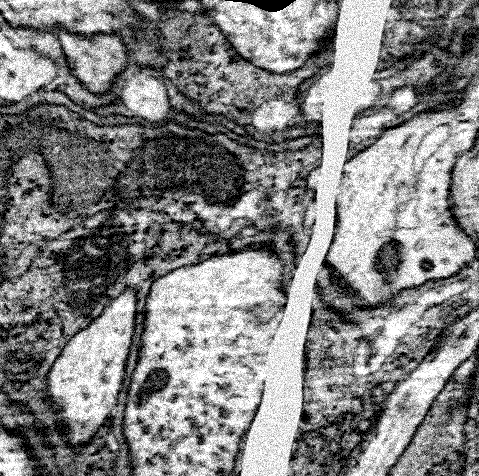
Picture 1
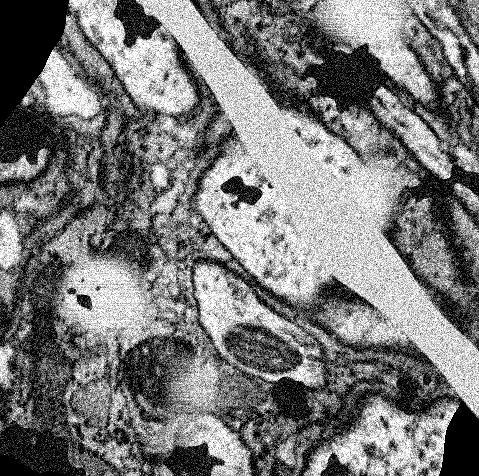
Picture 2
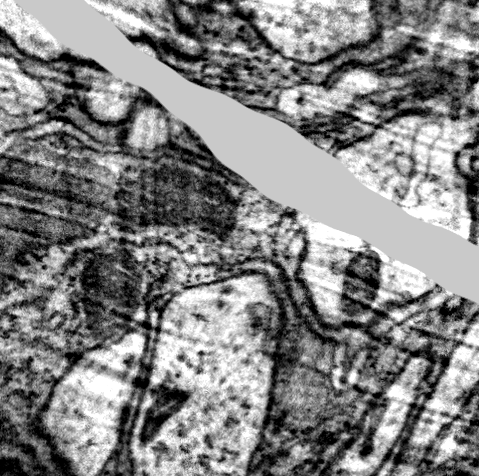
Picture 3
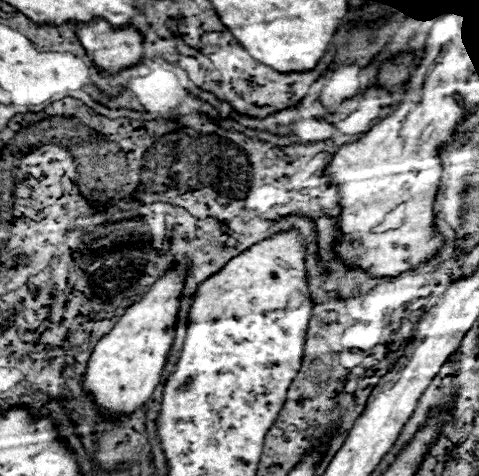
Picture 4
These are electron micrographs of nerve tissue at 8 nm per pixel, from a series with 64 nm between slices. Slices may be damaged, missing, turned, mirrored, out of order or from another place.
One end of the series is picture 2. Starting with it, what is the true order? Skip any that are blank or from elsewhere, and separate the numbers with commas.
2, 4, 1, 3

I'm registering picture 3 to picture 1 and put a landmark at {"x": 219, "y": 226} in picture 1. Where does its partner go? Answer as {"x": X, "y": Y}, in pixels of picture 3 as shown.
{"x": 222, "y": 246}

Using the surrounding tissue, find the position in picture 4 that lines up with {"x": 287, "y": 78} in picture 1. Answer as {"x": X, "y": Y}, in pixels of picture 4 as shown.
{"x": 302, "y": 81}

